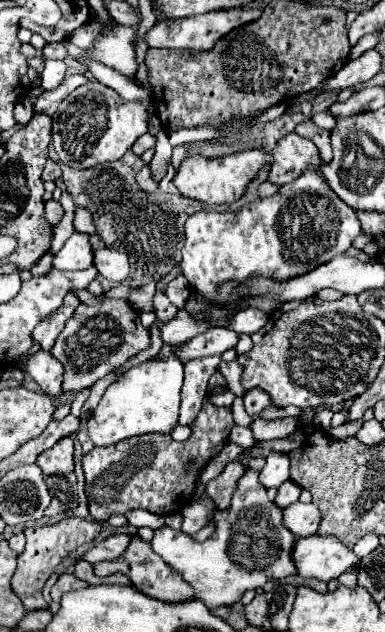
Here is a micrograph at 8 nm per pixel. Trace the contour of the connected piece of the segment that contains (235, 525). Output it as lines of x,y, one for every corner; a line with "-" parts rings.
248,468
244,476
238,480
230,508
214,514
214,534
206,542
182,542
182,532
162,526
154,532
150,544
156,550
156,554
160,554
196,590
196,598
200,598
212,610
218,606
236,604
246,590
258,590
266,584
266,580
296,574
296,566
292,562
294,542
296,536
282,524
282,510
268,500
266,488
258,482
258,472

